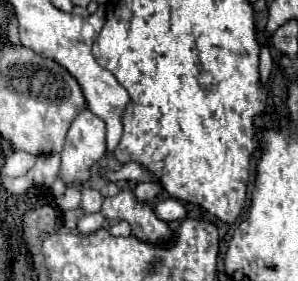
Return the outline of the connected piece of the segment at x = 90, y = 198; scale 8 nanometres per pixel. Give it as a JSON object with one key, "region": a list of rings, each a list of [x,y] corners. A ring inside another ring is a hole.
{"region":[[[92,189],[82,191],[82,209],[84,209],[84,215],[98,213],[100,207],[102,207],[102,201],[104,201],[104,197],[98,191],[92,191]]]}

